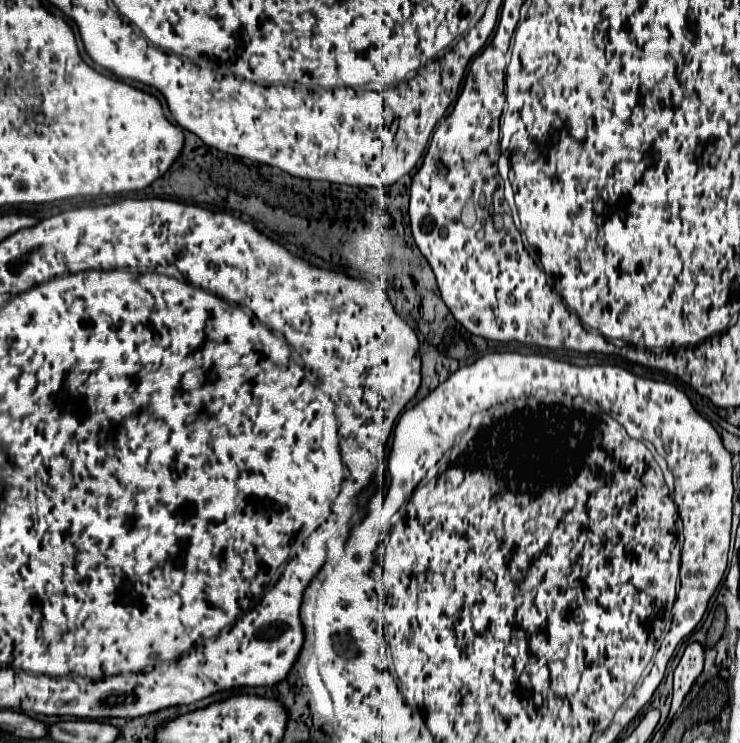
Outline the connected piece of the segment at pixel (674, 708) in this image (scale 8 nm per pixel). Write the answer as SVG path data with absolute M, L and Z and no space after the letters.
M693 642L685 648L683 658L673 672L673 702L671 702L665 725L672 721L683 703L683 698L687 696L687 692L699 678L699 674L703 670L703 660L705 660L705 648L701 644Z

